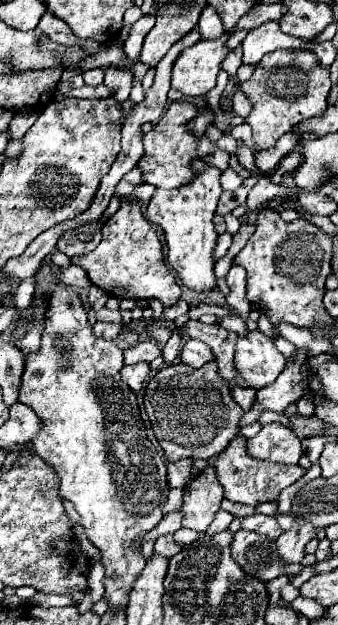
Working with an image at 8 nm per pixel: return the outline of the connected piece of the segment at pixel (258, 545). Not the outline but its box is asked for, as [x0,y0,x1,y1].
[231,530,303,582]

